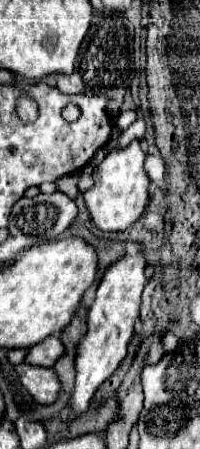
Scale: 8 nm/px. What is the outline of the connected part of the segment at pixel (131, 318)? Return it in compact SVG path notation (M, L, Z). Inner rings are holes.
M126 255L114 265L110 265L104 273L104 279L98 285L94 303L88 309L88 331L76 345L76 379L74 389L70 397L70 417L82 415L82 411L88 411L90 399L98 391L98 387L120 367L122 359L126 357L128 341L134 333L134 323L140 317L140 305L142 305L142 289L146 285L146 261L142 255Z

